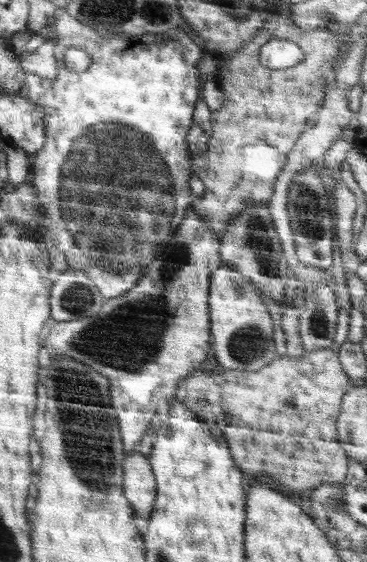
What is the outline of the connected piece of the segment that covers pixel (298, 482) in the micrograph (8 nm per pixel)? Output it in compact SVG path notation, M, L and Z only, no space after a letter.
M332 349L305 351L298 359L282 355L254 372L225 370L223 375L206 374L203 368L190 372L178 381L176 399L186 403L202 421L220 429L229 443L234 465L251 478L272 480L289 492L310 492L322 483L342 483L349 470L349 458L337 436L337 418L342 397L350 390L348 375L342 369L339 356Z

